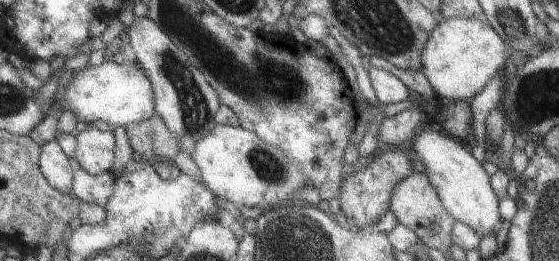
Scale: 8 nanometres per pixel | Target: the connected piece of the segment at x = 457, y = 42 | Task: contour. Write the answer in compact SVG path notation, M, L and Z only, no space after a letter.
M464 17L444 19L425 42L421 52L420 75L430 82L437 99L470 101L504 64L508 64L511 51L485 21Z

